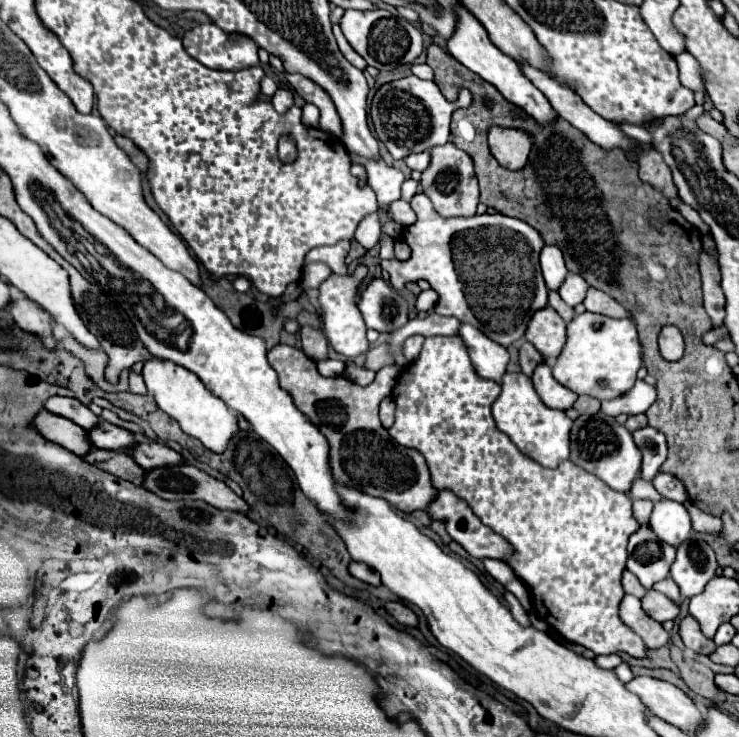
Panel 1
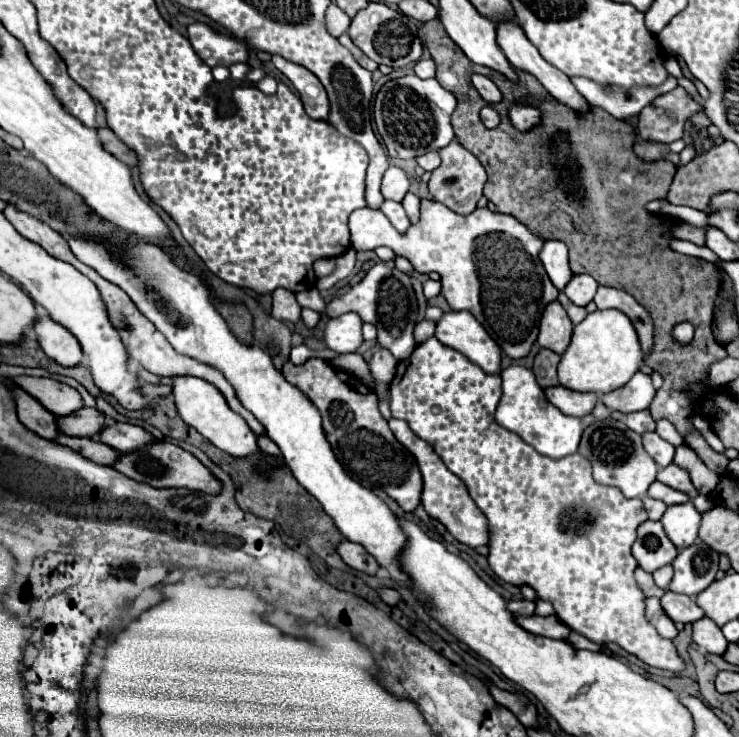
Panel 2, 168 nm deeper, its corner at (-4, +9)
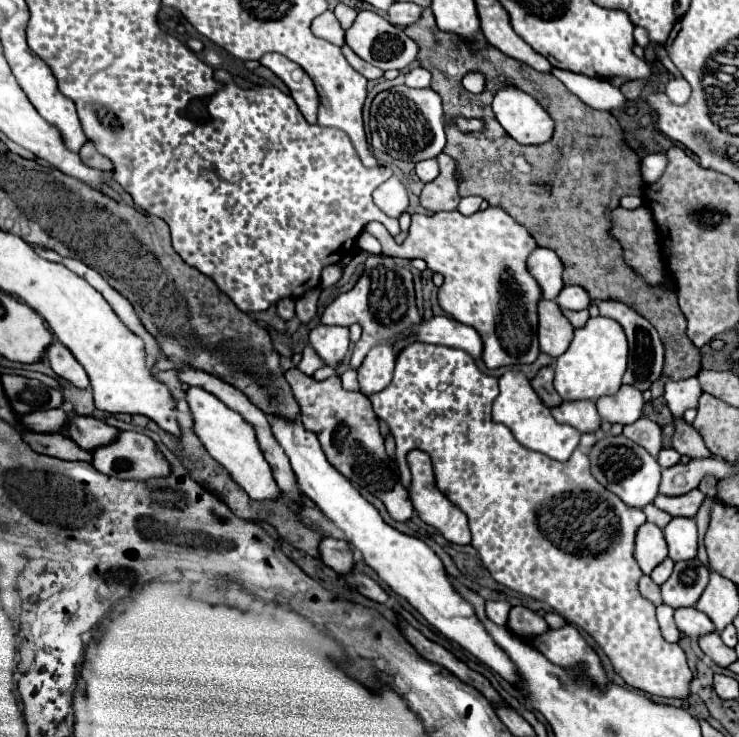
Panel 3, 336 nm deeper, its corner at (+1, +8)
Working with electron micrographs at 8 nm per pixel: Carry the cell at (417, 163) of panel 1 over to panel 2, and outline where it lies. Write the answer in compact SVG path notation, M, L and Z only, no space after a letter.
M426 152L424 156L418 158L418 164L420 164L426 172L432 172L432 170L436 170L436 168L440 166L440 156L438 156L438 152Z

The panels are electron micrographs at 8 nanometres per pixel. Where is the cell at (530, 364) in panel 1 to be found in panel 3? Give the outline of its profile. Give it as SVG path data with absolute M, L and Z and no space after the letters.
M545 365L537 371L537 375L531 379L531 387L535 389L535 393L541 397L541 401L547 407L561 403L561 397L553 387L553 367L551 365Z

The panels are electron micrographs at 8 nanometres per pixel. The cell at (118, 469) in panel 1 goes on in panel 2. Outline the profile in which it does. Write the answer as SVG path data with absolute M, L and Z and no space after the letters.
M58 434L54 438L54 442L80 452L82 456L86 456L88 460L92 460L96 464L112 466L116 462L116 458L118 458L116 450L112 450L110 446L106 446L102 442L96 442L94 438L74 438L74 436L66 436L66 434Z

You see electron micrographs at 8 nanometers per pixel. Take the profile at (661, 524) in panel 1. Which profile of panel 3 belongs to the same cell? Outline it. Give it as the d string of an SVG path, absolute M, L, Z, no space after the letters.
M673 517L663 529L673 561L685 561L697 555L697 525L689 517Z

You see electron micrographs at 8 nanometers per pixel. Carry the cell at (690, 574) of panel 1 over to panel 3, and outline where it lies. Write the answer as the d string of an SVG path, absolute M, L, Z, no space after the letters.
M695 557L675 563L671 577L661 585L663 603L669 607L693 607L709 581L709 569Z

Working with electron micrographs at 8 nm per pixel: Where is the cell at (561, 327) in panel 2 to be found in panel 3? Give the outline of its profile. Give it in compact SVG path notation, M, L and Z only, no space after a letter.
M541 299L539 301L539 345L541 351L557 359L573 339L573 325L563 317L559 305L555 301Z

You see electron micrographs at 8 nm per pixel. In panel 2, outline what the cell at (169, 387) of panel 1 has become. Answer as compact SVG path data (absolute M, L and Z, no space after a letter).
M176 376L172 380L174 380L172 390L174 390L176 406L178 406L178 412L186 424L196 428L218 450L228 452L236 458L252 456L258 452L258 436L248 428L248 424L244 422L242 416L238 416L236 412L232 412L228 408L224 396L218 392L216 386L212 386L200 378L192 378L192 376Z

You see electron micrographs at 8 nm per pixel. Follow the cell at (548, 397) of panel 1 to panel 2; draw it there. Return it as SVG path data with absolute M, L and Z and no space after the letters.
M562 386L548 388L546 396L556 408L560 408L560 412L568 416L576 416L576 418L584 418L586 414L590 414L598 402L598 394L590 394L590 392L582 394Z

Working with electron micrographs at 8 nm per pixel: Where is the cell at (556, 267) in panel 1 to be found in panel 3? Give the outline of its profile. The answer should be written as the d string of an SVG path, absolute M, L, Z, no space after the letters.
M537 247L527 259L527 267L531 269L531 275L539 281L543 289L543 297L555 299L563 289L563 279L561 279L563 265L557 253L547 247Z

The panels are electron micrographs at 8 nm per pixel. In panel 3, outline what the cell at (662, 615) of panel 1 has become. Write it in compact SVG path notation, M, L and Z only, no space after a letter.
M681 607L681 609L675 609L675 625L677 629L691 637L691 639L697 639L701 637L703 633L711 633L715 631L711 619L707 619L707 615L703 615L699 609L695 607Z

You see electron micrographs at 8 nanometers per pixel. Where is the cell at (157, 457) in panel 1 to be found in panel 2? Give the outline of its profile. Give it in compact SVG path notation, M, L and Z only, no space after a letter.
M108 422L100 432L100 442L108 444L116 452L132 452L144 444L154 442L152 434L148 434L144 428L134 424L120 424L120 422Z

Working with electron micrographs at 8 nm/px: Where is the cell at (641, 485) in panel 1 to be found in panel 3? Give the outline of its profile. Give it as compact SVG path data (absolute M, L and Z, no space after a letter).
M693 489L679 497L667 497L667 495L659 493L659 497L655 497L653 503L673 517L693 517L703 499L705 499L705 495L699 489Z

